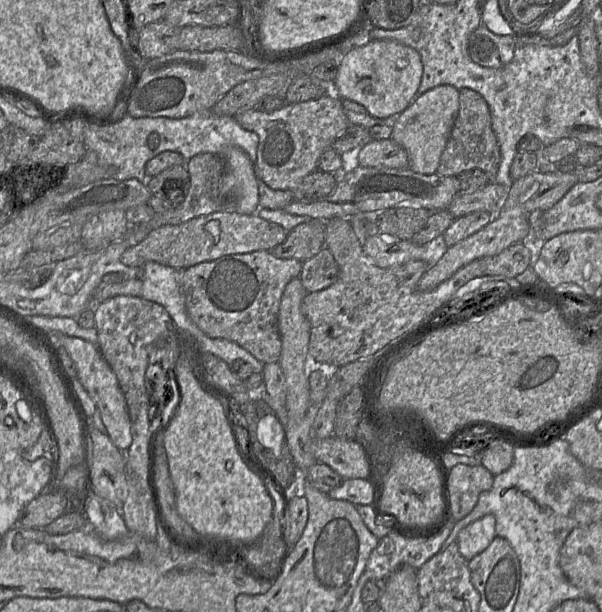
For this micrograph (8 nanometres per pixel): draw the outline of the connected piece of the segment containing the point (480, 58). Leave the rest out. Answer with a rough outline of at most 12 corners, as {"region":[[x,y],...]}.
{"region":[[482,24],[468,36],[469,56],[480,66],[512,61],[516,37]]}

